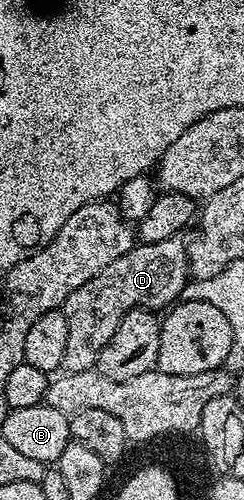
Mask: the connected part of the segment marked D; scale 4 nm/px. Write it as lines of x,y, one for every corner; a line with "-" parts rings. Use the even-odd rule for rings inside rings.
181,235
164,238
164,242
135,243
128,254
108,262
96,278
88,278
80,290
72,290
62,303
61,311
68,322
68,346
64,346
62,368
67,372
79,372
94,368
100,358
100,350
108,346
108,338
116,334
120,318
133,308
165,309
181,297
190,276
190,263
186,257
187,241

